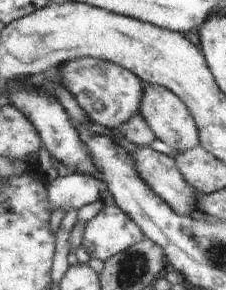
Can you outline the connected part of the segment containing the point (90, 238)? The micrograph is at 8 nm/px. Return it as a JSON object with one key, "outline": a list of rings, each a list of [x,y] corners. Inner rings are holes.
{"outline":[[[109,205],[87,222],[81,247],[93,259],[105,262],[141,239],[141,229],[118,206]]]}

